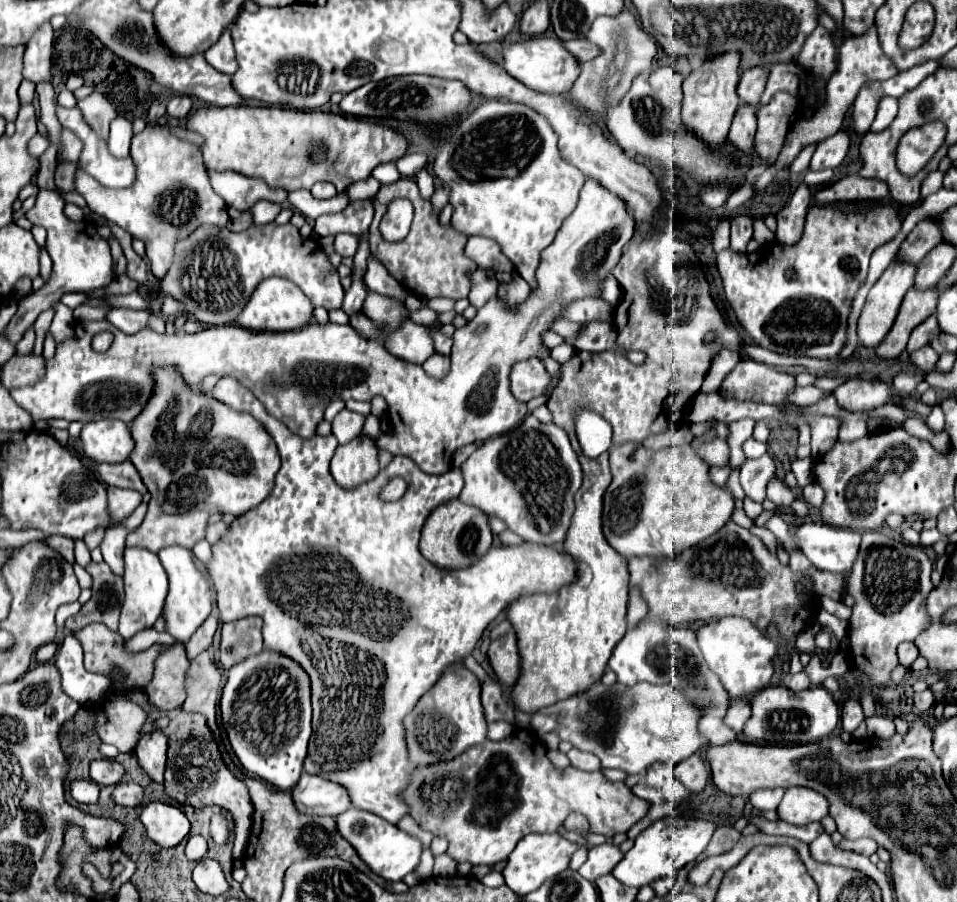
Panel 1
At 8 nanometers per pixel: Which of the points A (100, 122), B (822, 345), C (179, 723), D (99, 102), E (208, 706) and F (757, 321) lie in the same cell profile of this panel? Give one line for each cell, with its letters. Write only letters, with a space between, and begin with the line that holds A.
A D
B F
C
E

